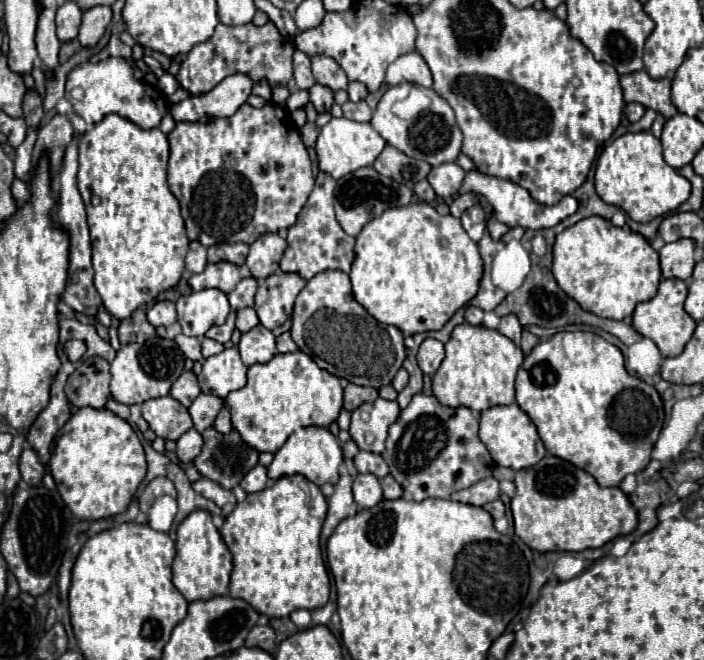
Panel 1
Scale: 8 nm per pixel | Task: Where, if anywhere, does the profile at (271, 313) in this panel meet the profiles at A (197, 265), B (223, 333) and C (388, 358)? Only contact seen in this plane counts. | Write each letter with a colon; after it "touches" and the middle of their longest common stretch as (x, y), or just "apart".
A: apart
B: apart
C: touches (297, 296)

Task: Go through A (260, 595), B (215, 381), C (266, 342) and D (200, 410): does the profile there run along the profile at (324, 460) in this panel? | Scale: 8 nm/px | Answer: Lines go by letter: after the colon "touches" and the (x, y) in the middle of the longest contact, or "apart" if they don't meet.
A: touches (296, 474)
B: apart
C: apart
D: apart

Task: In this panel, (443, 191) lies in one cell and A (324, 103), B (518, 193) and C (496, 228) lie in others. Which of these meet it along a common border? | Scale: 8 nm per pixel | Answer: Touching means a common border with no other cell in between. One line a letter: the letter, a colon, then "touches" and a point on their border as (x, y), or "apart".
A: apart
B: touches (461, 183)
C: apart

